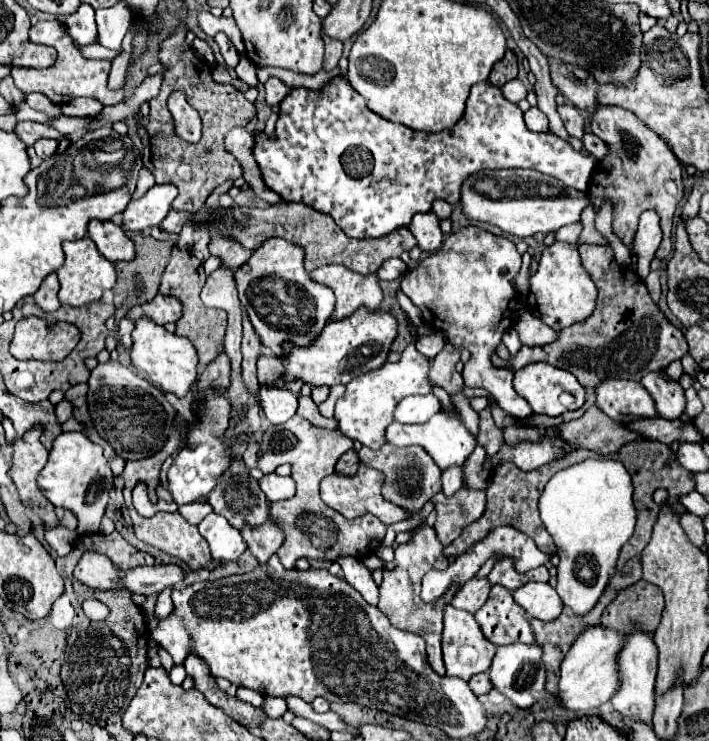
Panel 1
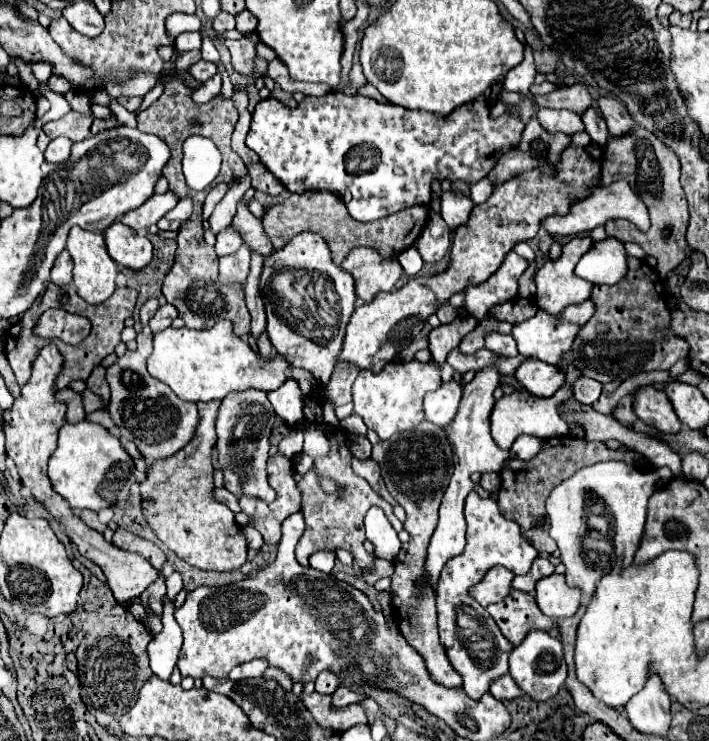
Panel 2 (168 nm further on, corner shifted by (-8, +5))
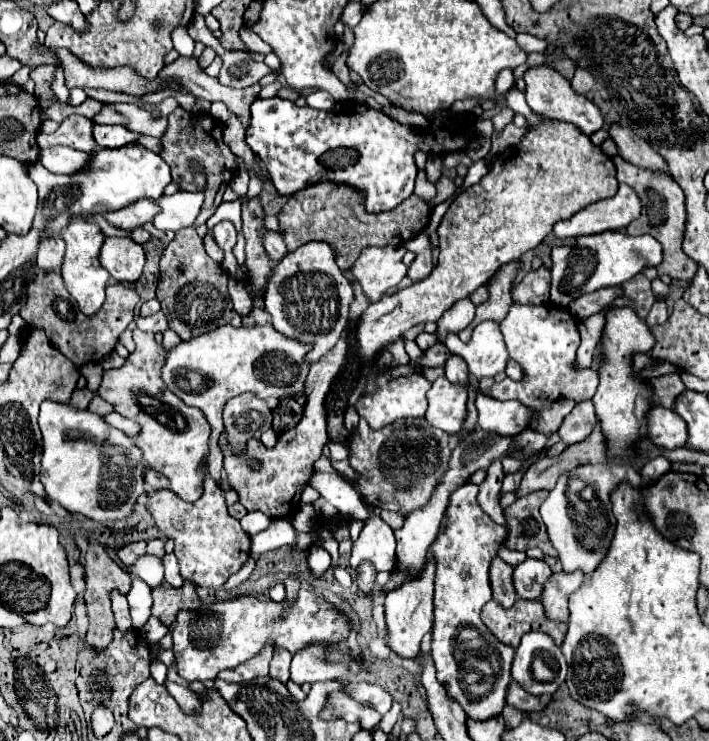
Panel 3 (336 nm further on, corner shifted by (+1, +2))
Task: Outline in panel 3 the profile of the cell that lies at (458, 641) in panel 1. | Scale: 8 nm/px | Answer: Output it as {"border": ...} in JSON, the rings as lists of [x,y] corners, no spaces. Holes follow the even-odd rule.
{"border":[[[467,484],[467,486],[461,486],[459,490],[455,490],[455,494],[451,494],[451,502],[447,506],[447,512],[445,512],[445,522],[443,522],[443,530],[439,532],[437,540],[433,542],[431,546],[431,556],[435,560],[435,626],[433,626],[433,642],[431,642],[431,658],[435,662],[435,668],[437,668],[437,678],[439,682],[445,686],[447,690],[447,696],[451,700],[455,700],[463,710],[465,714],[471,718],[471,720],[489,720],[489,718],[497,718],[501,716],[503,708],[505,708],[505,696],[507,696],[507,688],[509,688],[509,682],[511,682],[511,662],[513,662],[513,654],[515,650],[511,646],[505,646],[501,644],[489,630],[487,626],[481,622],[481,608],[491,600],[491,584],[489,584],[489,566],[491,566],[491,560],[497,556],[497,548],[503,544],[505,540],[505,528],[495,524],[479,506],[477,502],[477,486],[475,484]],[[461,628],[475,628],[499,654],[499,664],[501,664],[501,670],[495,678],[495,682],[487,688],[491,690],[481,690],[481,680],[483,676],[477,674],[477,672],[467,672],[467,666],[463,666],[459,662],[459,648],[457,648],[457,636],[459,636],[459,630]]]}

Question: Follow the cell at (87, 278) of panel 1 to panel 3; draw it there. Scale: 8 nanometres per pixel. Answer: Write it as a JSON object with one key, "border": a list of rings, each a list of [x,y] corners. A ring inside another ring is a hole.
{"border":[[[75,216],[75,218],[69,220],[69,226],[63,230],[61,236],[67,242],[65,260],[63,260],[63,266],[61,266],[61,276],[63,276],[65,288],[77,300],[79,310],[83,314],[91,316],[105,302],[105,286],[107,286],[107,280],[109,280],[107,270],[99,264],[99,258],[97,258],[101,244],[105,242],[105,234],[101,232],[101,228],[95,222]]]}

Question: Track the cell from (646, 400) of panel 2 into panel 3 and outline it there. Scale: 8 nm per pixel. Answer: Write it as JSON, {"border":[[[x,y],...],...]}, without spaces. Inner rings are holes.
{"border":[[[655,406],[655,408],[651,408],[651,414],[647,420],[649,420],[649,430],[651,430],[649,440],[657,448],[675,450],[679,446],[681,448],[687,446],[687,438],[689,438],[687,424],[675,410]]]}

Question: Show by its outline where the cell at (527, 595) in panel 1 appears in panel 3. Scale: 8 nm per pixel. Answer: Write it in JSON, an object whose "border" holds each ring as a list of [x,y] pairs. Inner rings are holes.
{"border":[[[559,572],[553,574],[545,586],[543,586],[543,606],[547,618],[555,622],[567,622],[569,620],[569,608],[567,600],[569,596],[583,584],[583,572]]]}

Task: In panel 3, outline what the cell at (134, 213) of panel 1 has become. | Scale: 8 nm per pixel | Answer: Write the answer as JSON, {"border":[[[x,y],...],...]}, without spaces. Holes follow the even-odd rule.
{"border":[[[141,198],[137,202],[133,202],[131,206],[125,206],[123,210],[115,210],[115,212],[107,212],[105,218],[109,224],[113,224],[115,228],[121,230],[135,230],[139,226],[143,226],[145,222],[149,222],[155,214],[155,200],[151,198]]]}

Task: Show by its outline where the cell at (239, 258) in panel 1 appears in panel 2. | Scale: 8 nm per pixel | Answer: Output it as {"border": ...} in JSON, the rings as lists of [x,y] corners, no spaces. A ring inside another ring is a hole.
{"border":[[[244,201],[238,203],[238,211],[234,215],[234,221],[232,221],[232,227],[242,235],[244,239],[244,245],[248,245],[252,251],[268,257],[274,247],[272,243],[268,243],[268,237],[264,237],[264,229],[262,229],[262,223],[260,219],[256,219],[248,207],[244,205]]]}

